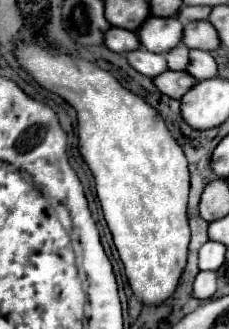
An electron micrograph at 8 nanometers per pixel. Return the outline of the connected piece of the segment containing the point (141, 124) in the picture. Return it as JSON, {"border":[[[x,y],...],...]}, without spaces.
{"border":[[[18,43],[16,57],[20,65],[48,91],[64,97],[78,113],[78,139],[80,153],[88,163],[94,179],[96,179],[96,195],[102,205],[104,219],[112,233],[118,255],[124,263],[124,271],[132,293],[140,299],[142,305],[160,305],[174,293],[178,285],[178,277],[186,267],[188,243],[190,243],[190,227],[188,227],[188,161],[184,157],[182,147],[172,139],[164,119],[156,109],[152,109],[144,99],[124,89],[118,79],[110,77],[108,71],[98,69],[94,63],[72,57],[60,49],[40,49],[38,45]]]}

